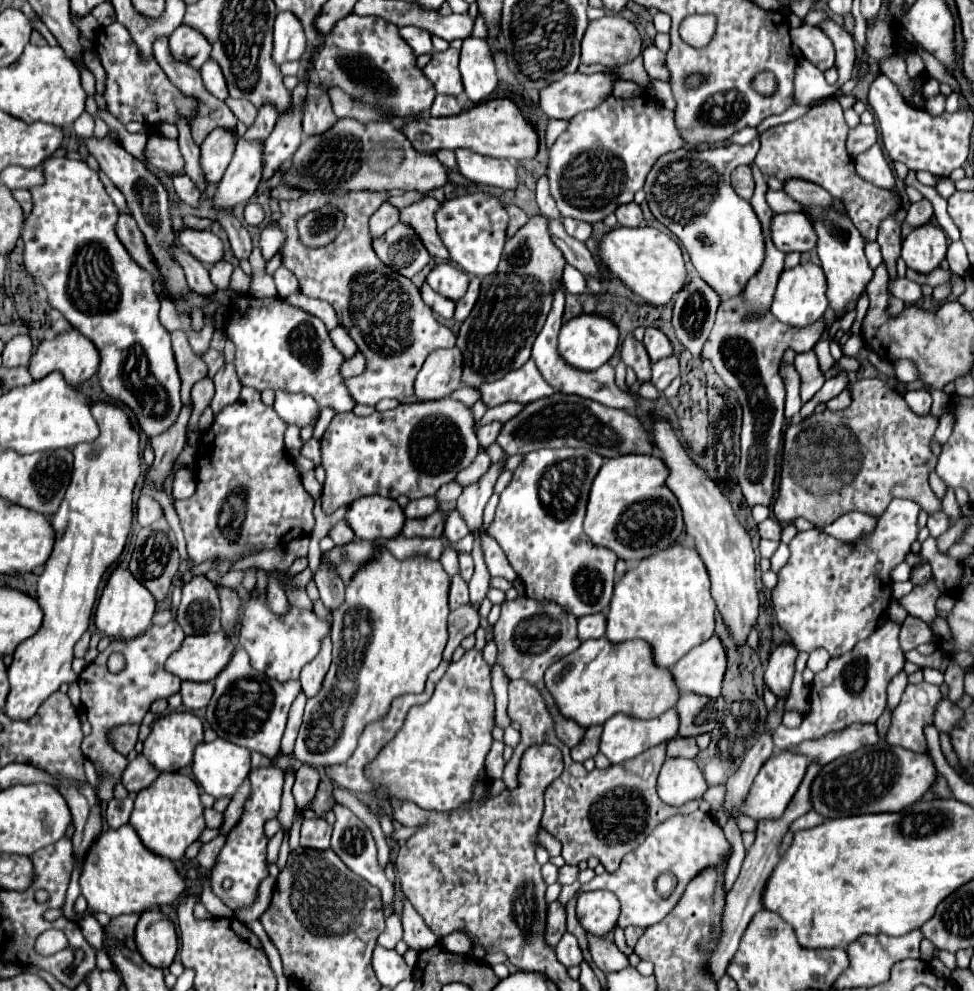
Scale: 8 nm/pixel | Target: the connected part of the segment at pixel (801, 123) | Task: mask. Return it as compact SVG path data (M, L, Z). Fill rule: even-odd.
M832 96L832 100L826 100L824 104L812 104L810 110L798 120L770 128L760 134L762 146L754 162L758 164L762 174L776 176L782 182L786 178L806 178L826 188L834 198L844 204L864 242L874 242L878 224L882 222L882 218L886 218L886 214L892 214L898 208L900 200L892 192L874 186L856 174L856 168L846 152L848 130L850 128L844 120L842 106Z

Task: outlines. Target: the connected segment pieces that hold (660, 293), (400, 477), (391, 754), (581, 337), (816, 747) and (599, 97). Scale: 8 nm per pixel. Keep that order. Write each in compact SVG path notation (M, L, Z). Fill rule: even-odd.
M614 228L604 236L600 254L612 274L616 274L626 288L652 306L666 306L674 294L678 294L690 280L680 246L664 232L656 228Z
M442 398L434 402L404 402L388 412L374 412L366 418L350 414L334 414L330 426L320 440L322 466L326 470L326 482L322 492L322 510L332 514L340 506L354 502L358 496L380 494L388 498L398 498L400 494L410 500L422 496L434 496L442 484L448 484L456 474L470 466L480 450L474 432L474 416L468 406L454 398Z
M468 650L458 662L452 662L446 674L440 678L434 688L432 698L422 704L410 708L410 714L396 734L396 738L378 754L378 758L366 768L370 780L376 782L376 788L384 788L388 796L408 798L422 806L424 810L454 810L460 804L470 800L472 784L478 780L478 774L484 770L486 752L492 742L494 728L494 694L490 684L490 666L482 658L482 650Z
M580 314L566 322L558 336L558 354L560 358L578 370L598 370L606 364L618 348L618 328L604 316Z
M854 724L838 734L828 734L826 738L818 742L802 742L802 746L790 748L790 750L806 754L810 760L822 762L824 766L826 762L832 762L834 758L840 758L842 754L852 754L854 750L862 746L876 744L878 740L880 736L878 736L876 724Z
M568 74L566 78L542 88L538 92L538 104L548 118L570 120L578 112L600 106L612 96L612 82L616 76L608 74Z

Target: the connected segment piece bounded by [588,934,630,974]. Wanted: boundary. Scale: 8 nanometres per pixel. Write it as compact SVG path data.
M588 934L588 940L590 940L590 952L592 952L592 958L594 958L594 964L602 970L602 972L618 972L626 966L630 966L628 962L628 956L622 954L614 940L604 940L604 938L594 938L592 934Z

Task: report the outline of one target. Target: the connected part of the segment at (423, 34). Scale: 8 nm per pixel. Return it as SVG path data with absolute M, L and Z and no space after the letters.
M404 26L400 28L400 34L406 38L406 42L412 46L414 54L428 54L432 52L432 42L430 42L430 34L426 30L418 30L418 26Z

